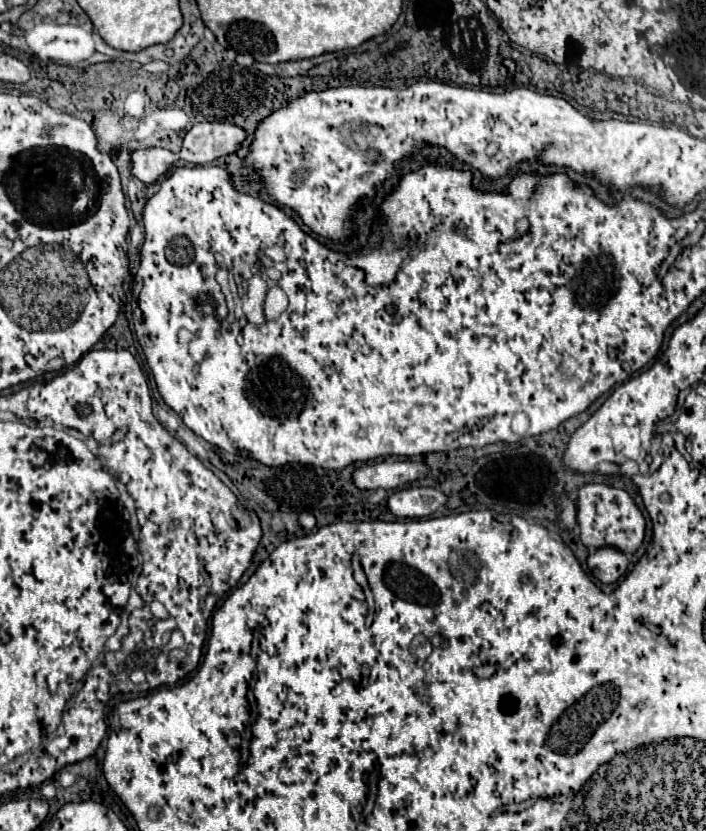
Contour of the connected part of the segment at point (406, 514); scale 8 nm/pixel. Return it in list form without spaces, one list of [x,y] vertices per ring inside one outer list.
[[[405,488],[389,496],[389,510],[401,518],[423,518],[431,516],[445,502],[445,494],[437,488]]]

